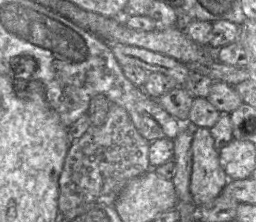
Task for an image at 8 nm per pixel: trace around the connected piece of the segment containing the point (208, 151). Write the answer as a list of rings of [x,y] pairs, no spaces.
[[[193,128],[192,172],[190,192],[196,206],[210,202],[221,194],[229,181],[219,162],[219,153],[209,128]]]

